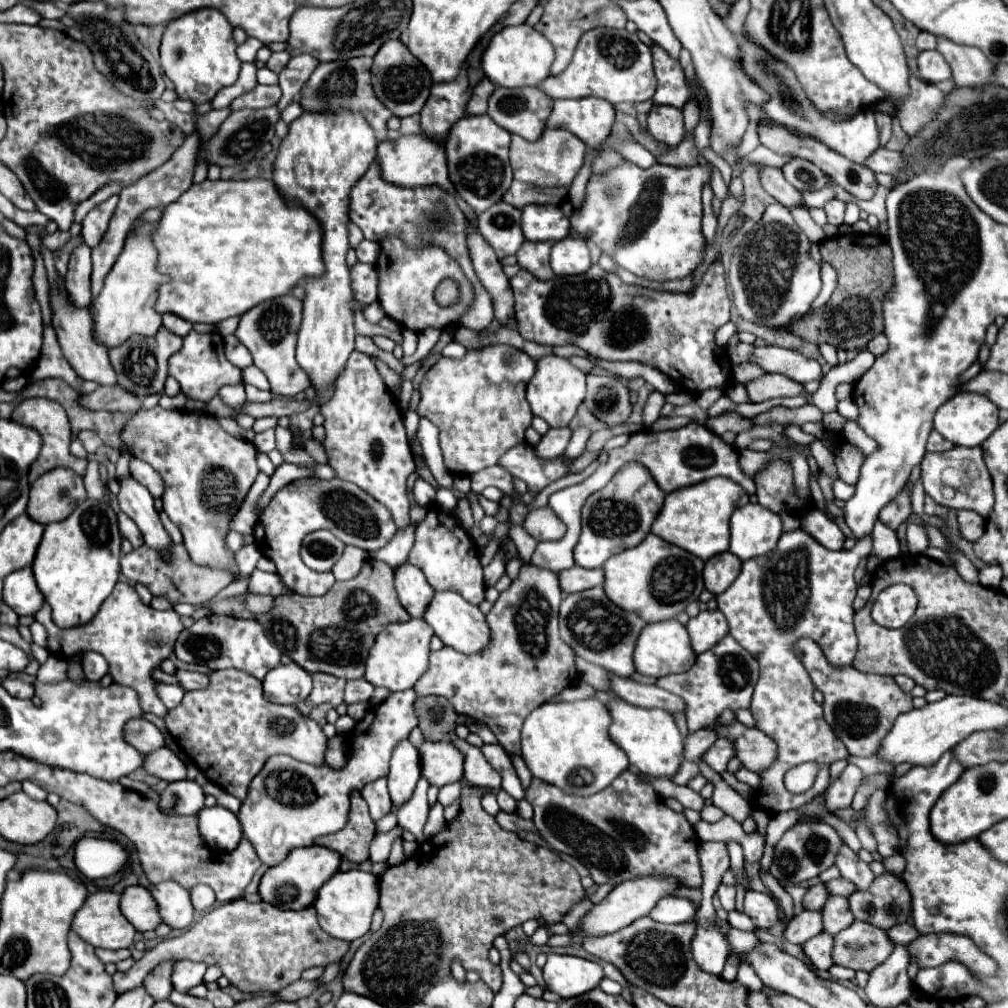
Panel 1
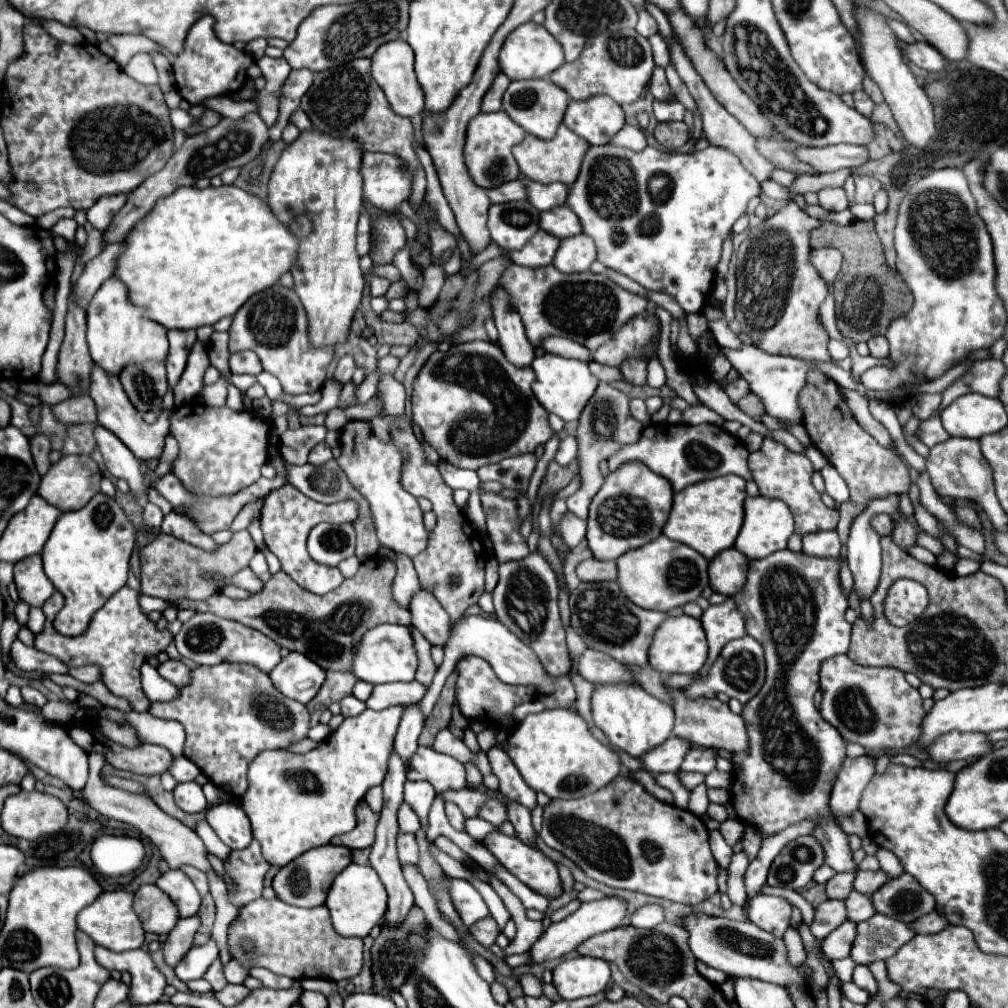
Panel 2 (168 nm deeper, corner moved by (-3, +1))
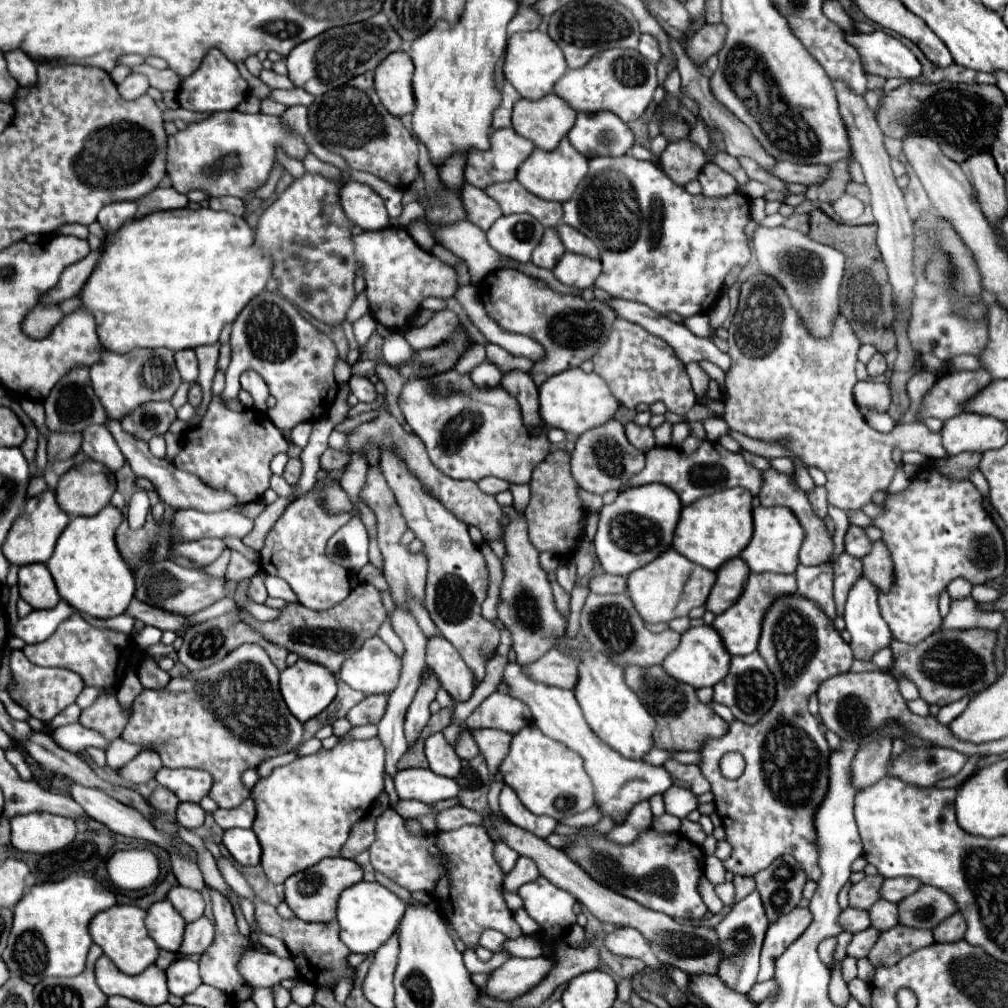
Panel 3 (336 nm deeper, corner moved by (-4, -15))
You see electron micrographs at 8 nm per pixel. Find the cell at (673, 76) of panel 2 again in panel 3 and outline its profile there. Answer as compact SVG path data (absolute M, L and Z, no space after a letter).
M720 152L715 155L713 161L721 169L733 175L739 186L744 186L749 181L747 174L746 176L743 176L745 175L745 171L739 164L737 158L730 156L725 152Z

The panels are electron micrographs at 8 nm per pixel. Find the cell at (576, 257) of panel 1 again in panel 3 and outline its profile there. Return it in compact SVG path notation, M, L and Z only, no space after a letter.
M565 252L563 258L557 262L553 274L557 276L559 282L573 286L573 288L579 288L579 290L585 290L601 274L601 262L593 260L589 256Z

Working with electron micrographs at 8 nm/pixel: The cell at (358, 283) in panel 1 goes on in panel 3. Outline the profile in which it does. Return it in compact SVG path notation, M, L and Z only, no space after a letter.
M483 360L473 372L471 378L477 386L495 386L501 380L501 370L491 362L491 360Z

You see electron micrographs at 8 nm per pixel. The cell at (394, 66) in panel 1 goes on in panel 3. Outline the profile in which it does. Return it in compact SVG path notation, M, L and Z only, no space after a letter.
M405 52L389 54L375 70L375 92L397 118L411 114L415 108L411 90L413 70L413 60Z

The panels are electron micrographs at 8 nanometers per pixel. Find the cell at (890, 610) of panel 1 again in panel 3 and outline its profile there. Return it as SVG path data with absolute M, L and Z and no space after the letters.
M927 466L911 480L909 488L901 494L887 494L885 514L875 518L875 526L883 530L883 542L887 544L895 564L895 584L889 594L879 594L879 608L883 620L889 624L893 636L907 644L917 644L941 628L941 614L937 608L939 592L947 588L953 578L967 578L971 584L985 584L1005 572L1005 544L991 516L983 508L983 496L973 482L955 482L939 476Z

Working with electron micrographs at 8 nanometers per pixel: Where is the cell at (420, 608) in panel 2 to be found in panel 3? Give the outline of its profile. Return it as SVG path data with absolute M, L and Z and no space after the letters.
M441 634L427 638L427 666L439 676L439 682L461 702L473 694L473 672L463 662L461 654Z

